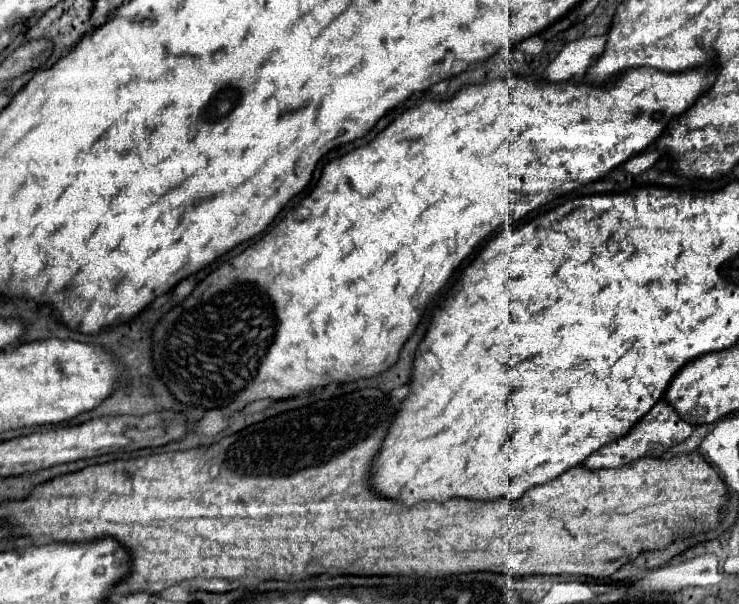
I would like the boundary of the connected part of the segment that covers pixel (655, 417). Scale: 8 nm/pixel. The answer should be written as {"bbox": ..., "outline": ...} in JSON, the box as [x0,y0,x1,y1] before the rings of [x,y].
{"bbox":[583,400,693,468],"outline":[[[659,400],[631,430],[627,436],[623,436],[621,440],[615,440],[613,444],[607,444],[605,448],[599,448],[597,452],[593,452],[593,456],[589,456],[583,464],[587,468],[619,468],[625,466],[641,456],[661,456],[665,450],[673,448],[675,444],[683,442],[687,436],[691,436],[693,432],[693,424],[689,424],[687,420],[681,420],[681,416],[677,414],[677,410],[673,406],[667,404],[667,400]]]}

